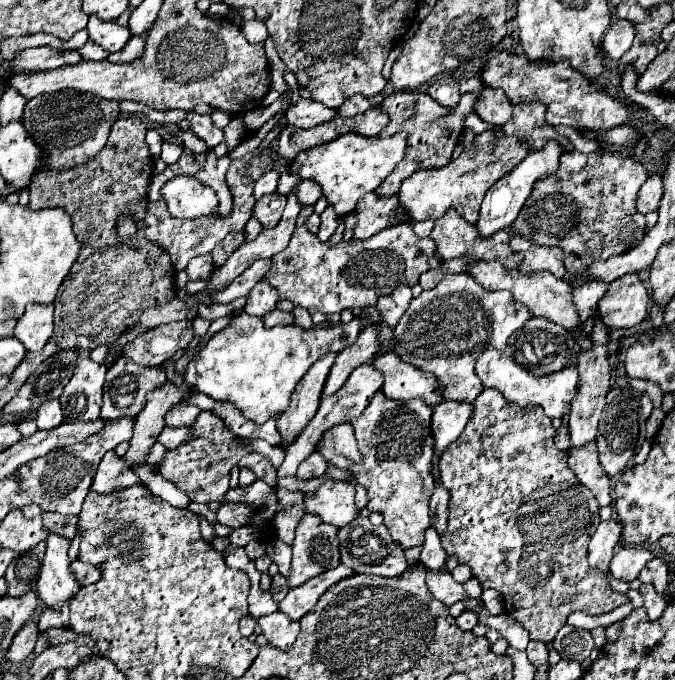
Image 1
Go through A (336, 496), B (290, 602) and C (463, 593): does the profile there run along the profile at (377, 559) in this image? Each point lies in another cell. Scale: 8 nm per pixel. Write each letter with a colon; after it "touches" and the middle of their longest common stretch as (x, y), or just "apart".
A: touches (350, 522)
B: touches (348, 566)
C: apart

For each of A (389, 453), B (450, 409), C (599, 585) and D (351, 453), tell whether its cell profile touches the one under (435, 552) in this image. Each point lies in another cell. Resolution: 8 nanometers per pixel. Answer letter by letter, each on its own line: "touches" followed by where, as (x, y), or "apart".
A: touches (424, 534)
B: apart
C: touches (442, 546)
D: apart

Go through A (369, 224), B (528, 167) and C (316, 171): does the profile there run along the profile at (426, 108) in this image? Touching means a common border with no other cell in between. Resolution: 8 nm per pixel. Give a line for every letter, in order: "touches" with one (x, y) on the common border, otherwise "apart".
A: touches (382, 196)
B: apart
C: touches (401, 159)

